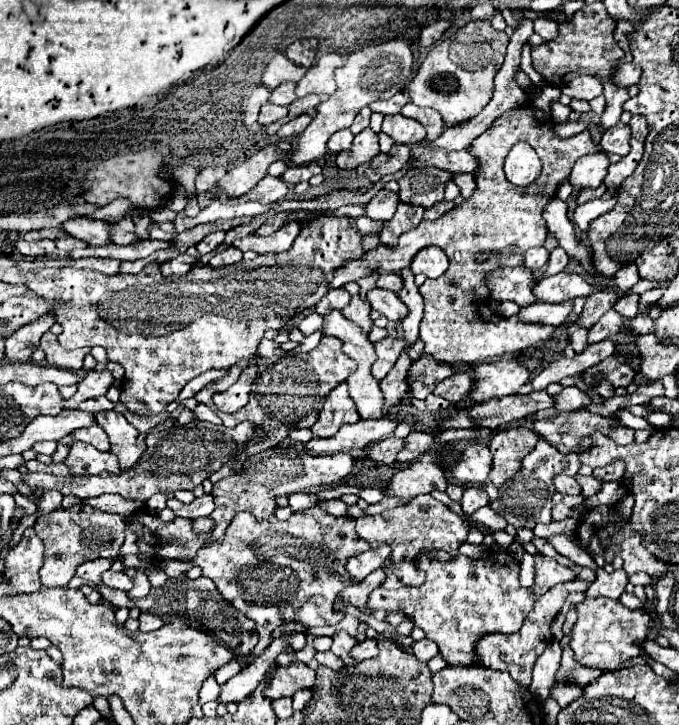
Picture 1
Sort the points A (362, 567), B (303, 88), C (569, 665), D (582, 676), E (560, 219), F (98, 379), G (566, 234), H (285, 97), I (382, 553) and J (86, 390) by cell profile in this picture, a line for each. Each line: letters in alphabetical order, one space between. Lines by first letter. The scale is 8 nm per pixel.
A I
B
C D
E G
F J
H

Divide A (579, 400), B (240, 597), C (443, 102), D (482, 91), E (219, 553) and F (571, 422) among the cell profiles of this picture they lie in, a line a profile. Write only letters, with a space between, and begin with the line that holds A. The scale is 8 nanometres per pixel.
A
B E
C D
F

